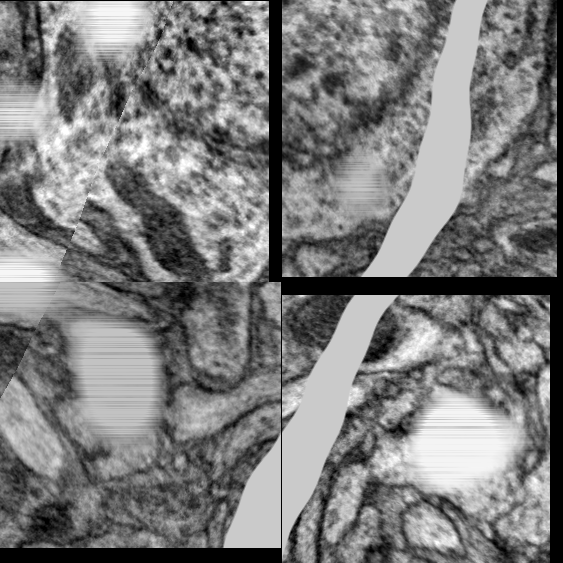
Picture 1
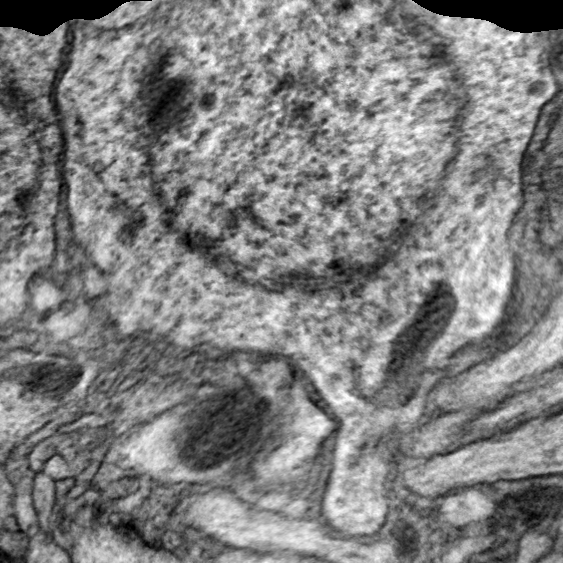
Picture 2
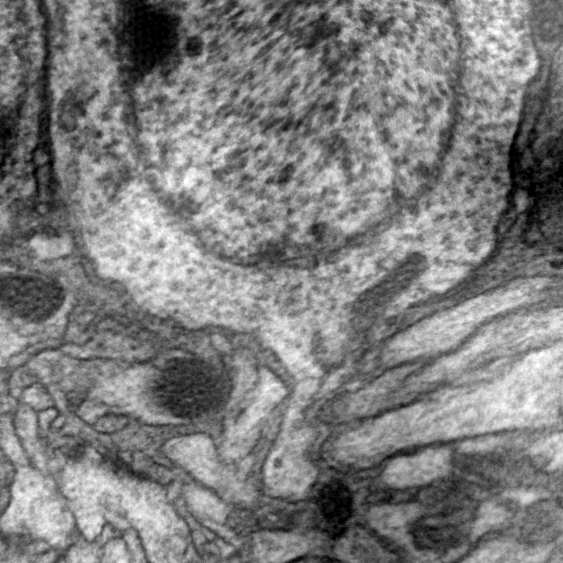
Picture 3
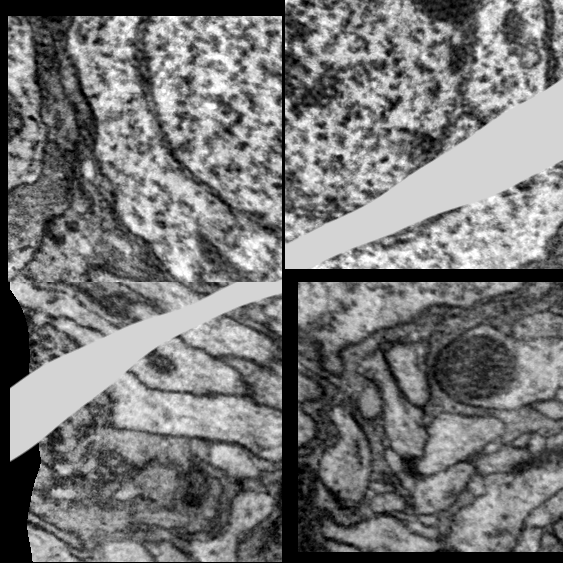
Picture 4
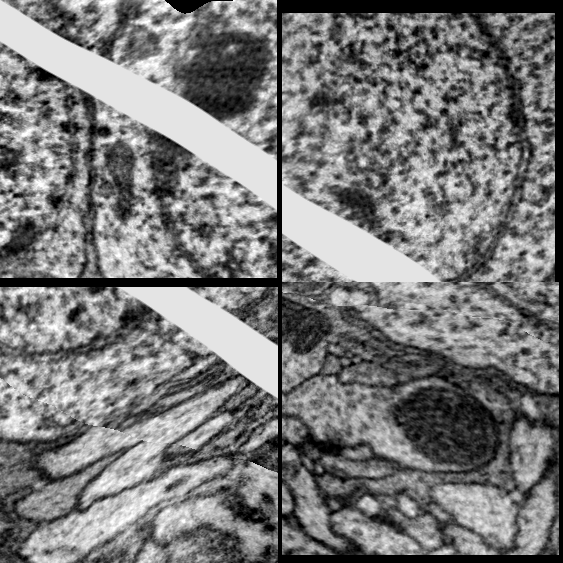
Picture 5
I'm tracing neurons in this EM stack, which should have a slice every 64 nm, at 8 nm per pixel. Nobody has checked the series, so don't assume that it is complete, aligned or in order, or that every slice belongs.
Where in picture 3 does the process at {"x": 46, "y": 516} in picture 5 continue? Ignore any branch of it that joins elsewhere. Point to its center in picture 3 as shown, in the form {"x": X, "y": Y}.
{"x": 383, "y": 392}

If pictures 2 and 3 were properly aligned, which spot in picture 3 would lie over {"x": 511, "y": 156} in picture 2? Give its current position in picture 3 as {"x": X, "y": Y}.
{"x": 500, "y": 149}

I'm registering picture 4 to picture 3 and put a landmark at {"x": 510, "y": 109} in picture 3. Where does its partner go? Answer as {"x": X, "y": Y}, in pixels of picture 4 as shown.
{"x": 96, "y": 83}

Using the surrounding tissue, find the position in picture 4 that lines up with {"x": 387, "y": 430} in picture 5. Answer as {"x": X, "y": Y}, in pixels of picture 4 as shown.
{"x": 540, "y": 377}

